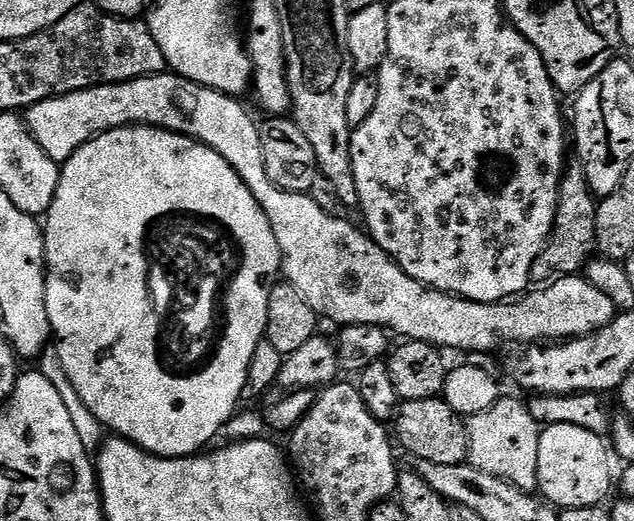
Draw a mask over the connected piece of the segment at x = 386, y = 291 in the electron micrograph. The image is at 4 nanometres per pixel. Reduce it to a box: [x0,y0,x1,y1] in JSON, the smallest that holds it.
[24,73,612,351]

